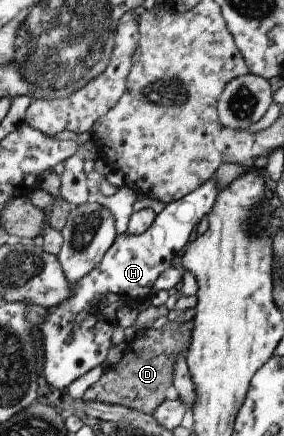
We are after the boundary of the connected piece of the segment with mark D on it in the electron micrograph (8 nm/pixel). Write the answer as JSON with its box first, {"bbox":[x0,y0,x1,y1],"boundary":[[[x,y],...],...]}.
{"bbox":[83,319,190,415],"boundary":[[[181,319],[167,321],[167,323],[157,329],[149,327],[136,332],[126,343],[124,353],[119,362],[106,368],[99,380],[89,390],[85,390],[83,400],[99,400],[102,403],[123,405],[140,413],[151,415],[155,407],[158,407],[165,400],[163,398],[165,390],[172,385],[172,378],[174,377],[175,357],[181,352],[185,352],[190,341],[190,332],[190,322],[183,322]]]}

